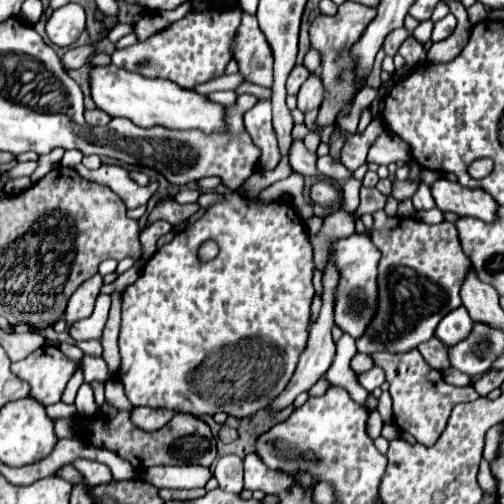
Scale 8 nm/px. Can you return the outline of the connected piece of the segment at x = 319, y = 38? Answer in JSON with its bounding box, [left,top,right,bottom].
[310,1,374,125]

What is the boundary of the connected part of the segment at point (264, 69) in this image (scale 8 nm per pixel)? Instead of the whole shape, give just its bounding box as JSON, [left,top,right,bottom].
[232,17,272,87]

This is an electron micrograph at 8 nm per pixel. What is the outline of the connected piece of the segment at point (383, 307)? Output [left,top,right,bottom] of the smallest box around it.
[356,209,470,353]

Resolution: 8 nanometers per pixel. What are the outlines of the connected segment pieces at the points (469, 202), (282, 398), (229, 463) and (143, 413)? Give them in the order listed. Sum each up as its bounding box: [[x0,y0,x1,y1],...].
[[430,177,498,221],[266,263,338,411],[214,455,242,493],[132,407,176,431]]

